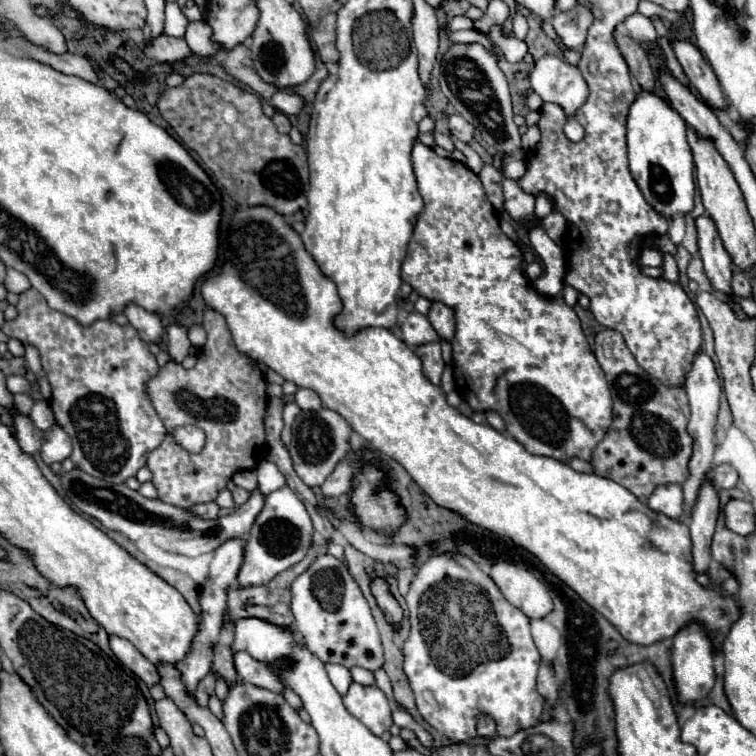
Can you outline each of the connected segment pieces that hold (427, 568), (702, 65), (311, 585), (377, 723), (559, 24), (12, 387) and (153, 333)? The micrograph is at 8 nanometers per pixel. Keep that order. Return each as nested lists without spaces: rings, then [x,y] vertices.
[[[443,552],[443,554],[437,554],[437,556],[431,556],[415,574],[413,582],[411,582],[411,588],[405,596],[407,600],[407,606],[409,606],[409,620],[411,620],[411,634],[409,634],[409,640],[405,642],[403,646],[403,652],[405,652],[405,674],[409,678],[409,684],[413,688],[413,694],[415,694],[415,702],[417,702],[417,710],[421,712],[421,716],[425,718],[427,724],[431,724],[435,730],[443,732],[451,742],[469,742],[477,736],[475,732],[475,716],[477,714],[489,714],[493,716],[495,724],[497,724],[497,734],[499,736],[513,736],[515,732],[523,730],[523,728],[531,728],[539,722],[539,716],[543,712],[543,700],[535,688],[535,678],[537,678],[537,670],[539,670],[539,652],[535,648],[535,642],[531,638],[531,632],[529,632],[529,618],[519,610],[519,608],[513,608],[505,596],[501,596],[499,588],[495,586],[495,582],[465,554],[455,554],[455,552]]]
[[[677,38],[671,40],[671,48],[675,52],[675,58],[683,66],[685,76],[697,88],[699,96],[707,104],[711,104],[715,108],[725,108],[727,100],[725,100],[723,92],[721,92],[719,80],[717,80],[713,68],[707,64],[707,60],[703,58],[703,54],[699,52],[699,48],[693,46],[687,40],[677,40]]]
[[[319,556],[301,576],[295,578],[291,584],[291,612],[295,616],[297,632],[303,634],[307,648],[321,662],[335,662],[345,668],[363,666],[367,670],[383,666],[381,638],[371,608],[347,566],[335,556]]]
[[[353,682],[343,696],[343,702],[345,708],[377,736],[393,724],[389,700],[377,686],[361,686]]]
[[[579,4],[569,12],[557,12],[551,24],[567,48],[581,48],[585,44],[587,30],[593,24],[593,12]]]
[[[13,374],[13,376],[7,378],[7,388],[9,388],[11,394],[17,394],[17,392],[29,392],[31,384],[27,382],[25,376],[17,376],[17,374]]]
[[[127,304],[125,306],[125,316],[131,322],[131,326],[137,328],[139,336],[145,342],[159,342],[163,334],[163,324],[155,312],[147,312],[145,308],[137,304]]]

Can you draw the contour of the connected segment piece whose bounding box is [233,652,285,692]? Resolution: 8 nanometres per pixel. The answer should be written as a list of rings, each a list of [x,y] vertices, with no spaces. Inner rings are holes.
[[[235,652],[233,654],[233,664],[235,664],[235,670],[237,670],[241,680],[251,682],[259,688],[281,692],[283,686],[285,686],[281,682],[281,678],[277,676],[275,668],[269,668],[267,664],[261,664],[261,662],[253,660],[247,652]]]

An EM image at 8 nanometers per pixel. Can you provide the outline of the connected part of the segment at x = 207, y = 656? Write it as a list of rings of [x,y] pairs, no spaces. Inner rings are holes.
[[[245,538],[227,540],[225,544],[221,544],[221,548],[215,550],[215,558],[213,558],[213,562],[209,566],[209,576],[207,576],[207,582],[205,582],[205,586],[201,590],[201,596],[199,596],[199,604],[201,604],[199,630],[197,630],[193,642],[191,642],[191,648],[189,648],[185,660],[181,660],[177,664],[189,692],[195,692],[197,682],[211,670],[213,648],[219,644],[219,632],[223,628],[223,610],[227,608],[227,592],[235,584],[237,572],[241,568],[241,548],[243,548],[243,544],[245,544]]]

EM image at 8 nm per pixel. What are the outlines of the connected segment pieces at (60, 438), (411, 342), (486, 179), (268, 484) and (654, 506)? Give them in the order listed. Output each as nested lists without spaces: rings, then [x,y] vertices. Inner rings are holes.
[[[53,424],[45,434],[41,458],[45,464],[53,464],[53,462],[63,462],[69,456],[71,456],[69,436],[65,436],[65,432],[57,424]]]
[[[411,312],[407,316],[407,320],[401,324],[401,340],[407,346],[421,346],[427,342],[437,342],[439,336],[433,330],[433,326],[429,324],[427,316],[423,316],[419,312]]]
[[[483,164],[481,172],[479,172],[479,180],[485,188],[485,194],[489,198],[489,202],[497,208],[503,210],[503,192],[501,192],[501,174],[493,164]]]
[[[263,460],[263,464],[259,464],[257,470],[265,470],[265,478],[259,478],[259,488],[261,488],[261,492],[265,492],[265,496],[269,492],[285,486],[285,476],[281,474],[281,470],[277,468],[275,462]]]
[[[665,484],[665,488],[657,488],[657,492],[653,492],[653,496],[649,498],[647,506],[657,514],[665,514],[671,520],[679,520],[679,516],[683,512],[681,486],[679,484]]]

